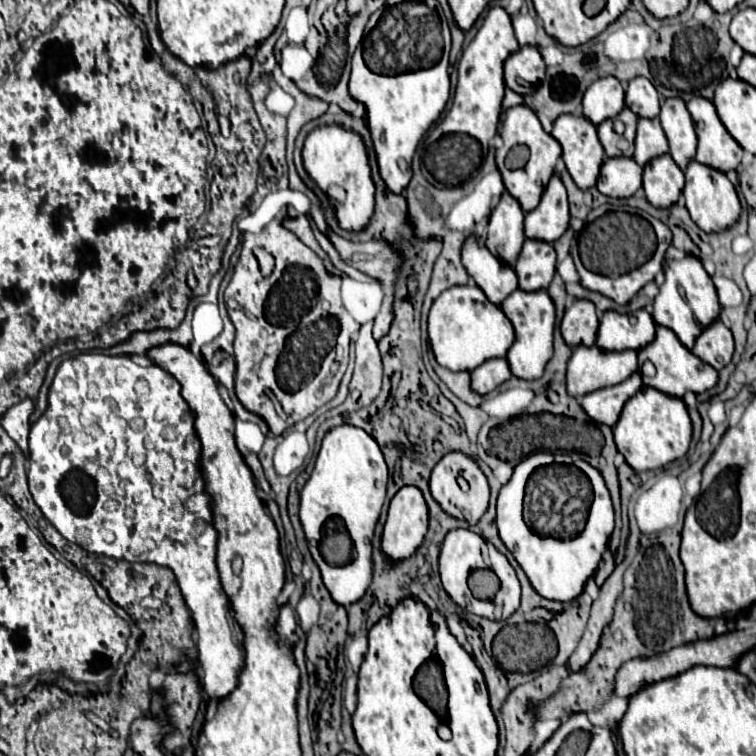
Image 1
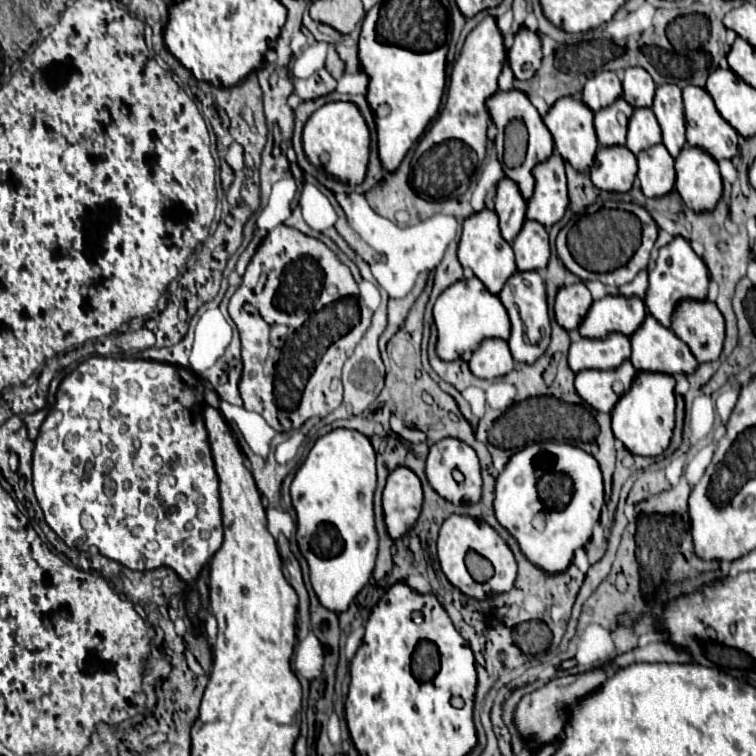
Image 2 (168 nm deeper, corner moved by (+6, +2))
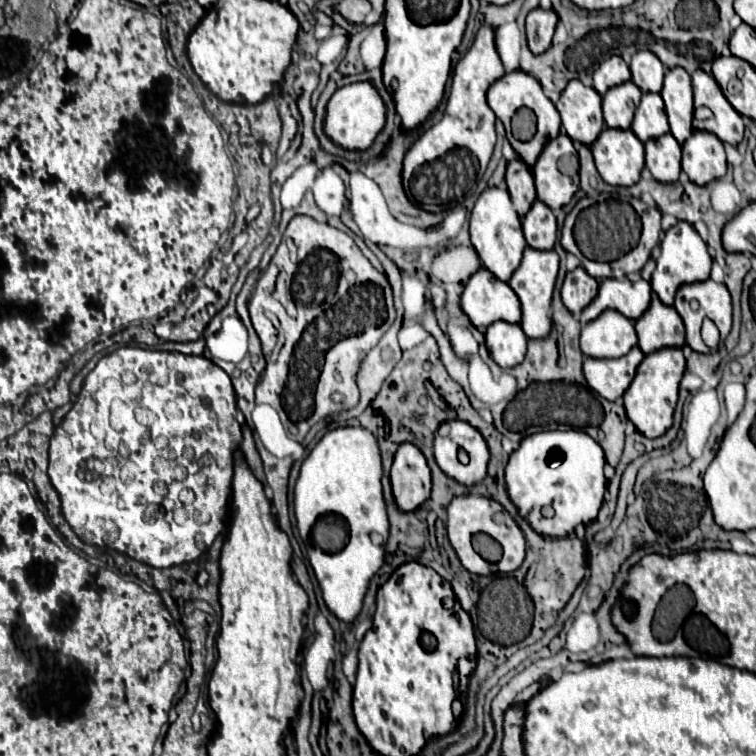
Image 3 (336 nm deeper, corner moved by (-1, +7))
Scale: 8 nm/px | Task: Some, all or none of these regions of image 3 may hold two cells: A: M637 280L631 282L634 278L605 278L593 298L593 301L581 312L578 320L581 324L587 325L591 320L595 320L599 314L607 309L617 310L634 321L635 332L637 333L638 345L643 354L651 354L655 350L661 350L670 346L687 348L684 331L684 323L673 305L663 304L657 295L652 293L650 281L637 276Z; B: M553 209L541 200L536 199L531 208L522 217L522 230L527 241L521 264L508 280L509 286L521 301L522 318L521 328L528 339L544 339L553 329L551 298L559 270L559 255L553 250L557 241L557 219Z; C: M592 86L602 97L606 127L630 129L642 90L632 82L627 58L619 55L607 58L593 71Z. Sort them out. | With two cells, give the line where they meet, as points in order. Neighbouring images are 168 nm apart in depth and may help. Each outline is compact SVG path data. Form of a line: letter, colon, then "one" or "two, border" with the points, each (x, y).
A: two, border (653, 294), (648, 306), (634, 321)
B: two, border (527, 245), (537, 249), (552, 249)
C: two, border (631, 80), (613, 85), (602, 97)

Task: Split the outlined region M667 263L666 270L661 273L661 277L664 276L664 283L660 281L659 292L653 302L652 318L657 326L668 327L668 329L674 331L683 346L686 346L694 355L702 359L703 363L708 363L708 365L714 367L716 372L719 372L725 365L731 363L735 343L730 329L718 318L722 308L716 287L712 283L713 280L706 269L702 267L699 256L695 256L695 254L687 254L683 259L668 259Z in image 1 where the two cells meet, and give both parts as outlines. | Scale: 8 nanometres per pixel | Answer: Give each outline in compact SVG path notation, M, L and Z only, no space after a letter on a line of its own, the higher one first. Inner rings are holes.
M687 254L683 259L668 259L666 270L662 271L664 283L660 281L659 292L653 302L652 318L657 326L668 327L674 331L680 343L692 350L698 335L719 319L722 308L716 287L710 275L702 267L699 256Z
M717 319L698 335L691 351L702 359L703 363L708 363L719 372L725 365L731 363L735 350L734 344L730 329Z

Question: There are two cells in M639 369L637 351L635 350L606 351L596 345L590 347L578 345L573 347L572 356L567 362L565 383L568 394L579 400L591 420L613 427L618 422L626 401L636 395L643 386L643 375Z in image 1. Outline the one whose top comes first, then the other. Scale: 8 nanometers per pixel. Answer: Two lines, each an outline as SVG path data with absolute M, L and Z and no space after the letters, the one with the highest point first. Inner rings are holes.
M578 345L573 347L572 356L567 362L567 374L565 374L565 383L567 391L571 397L580 400L584 395L591 391L602 390L604 387L610 387L622 383L630 375L639 370L639 361L637 351L626 349L626 351L606 351L596 345L590 347Z
M636 371L618 385L591 391L580 398L580 405L591 420L613 427L618 422L626 401L636 395L643 386L642 377L643 375Z

